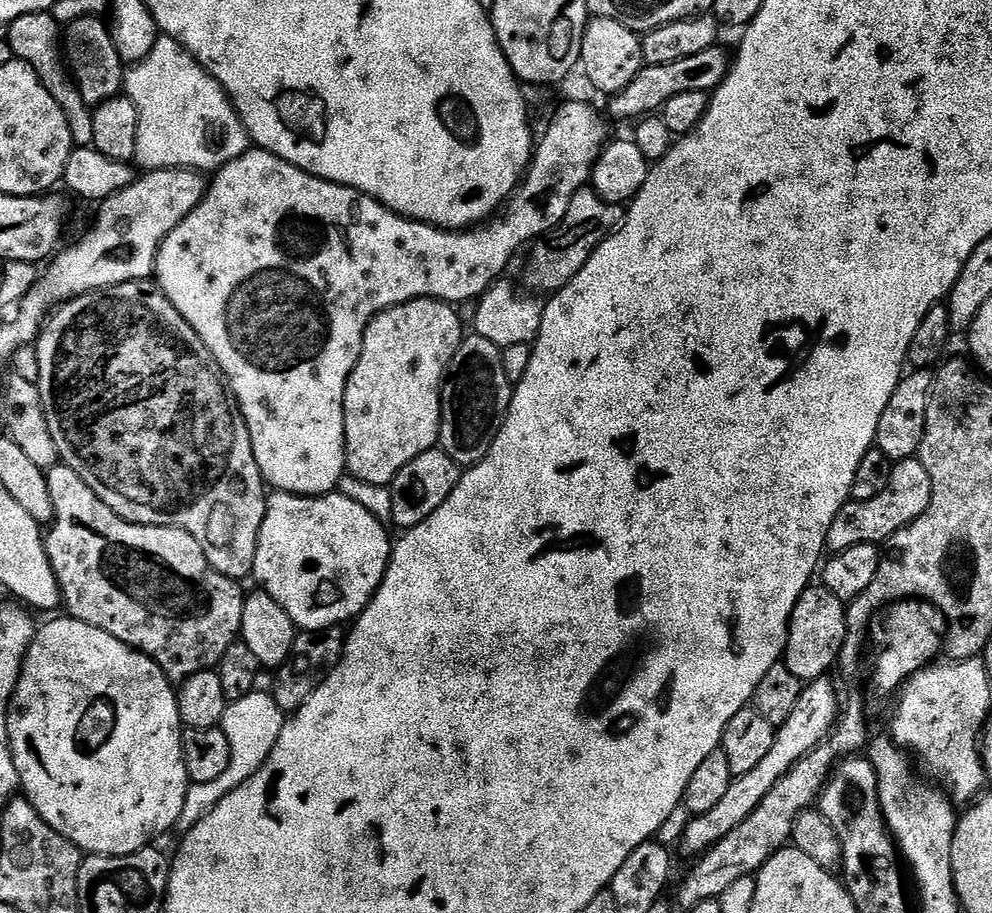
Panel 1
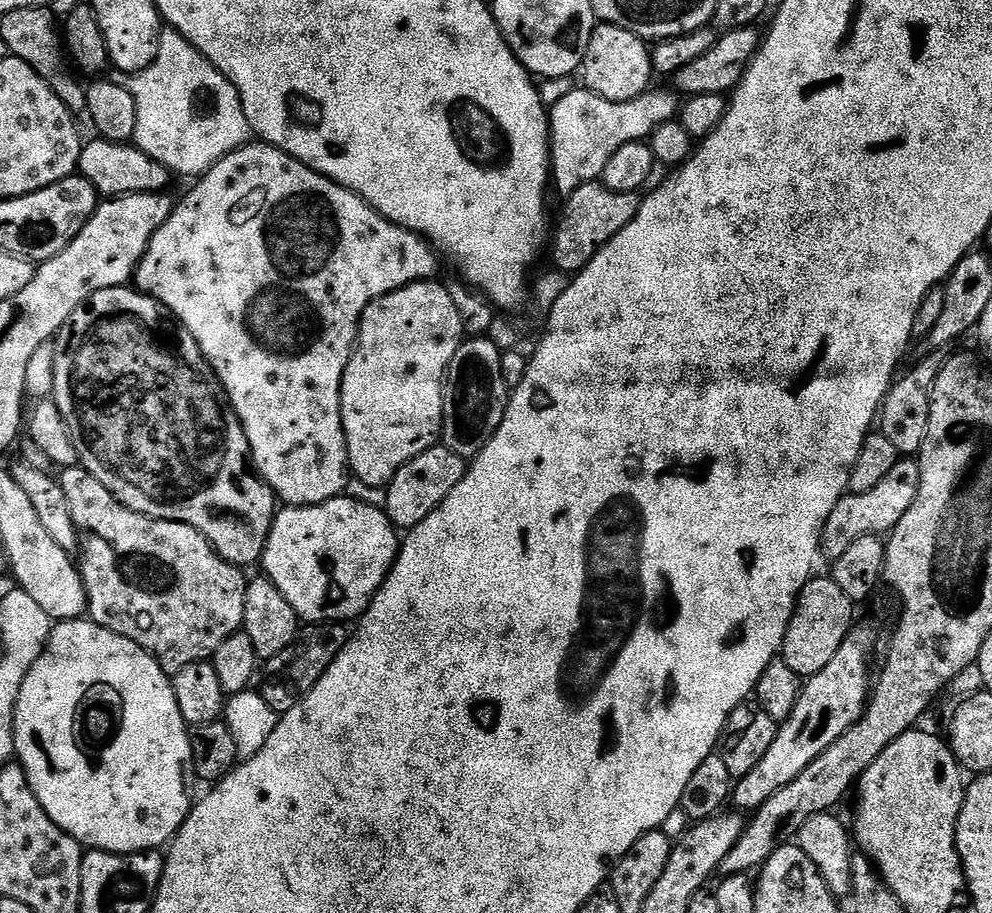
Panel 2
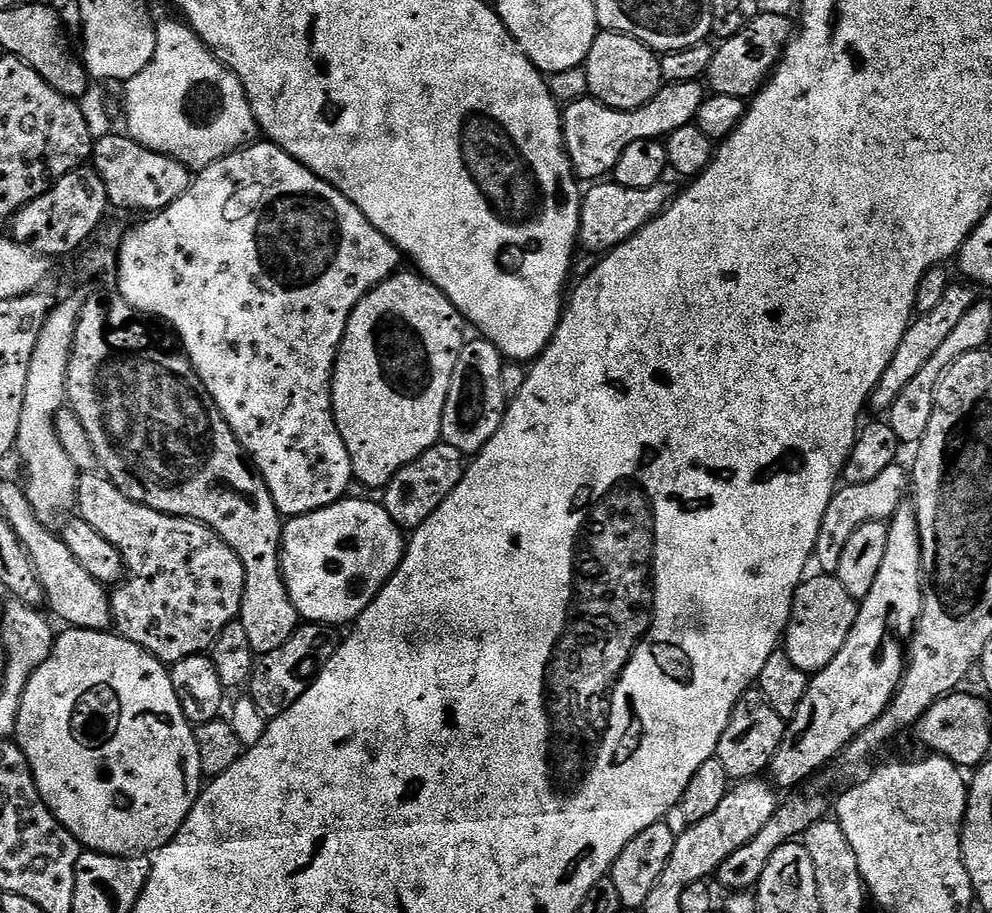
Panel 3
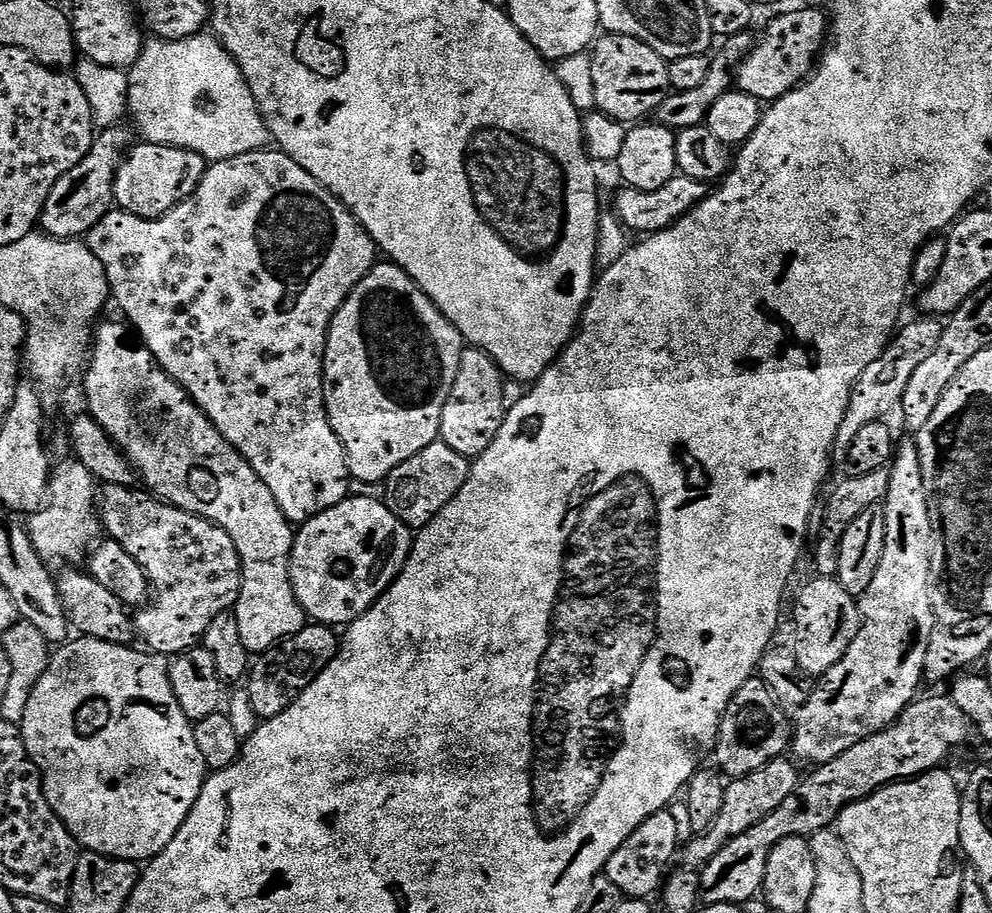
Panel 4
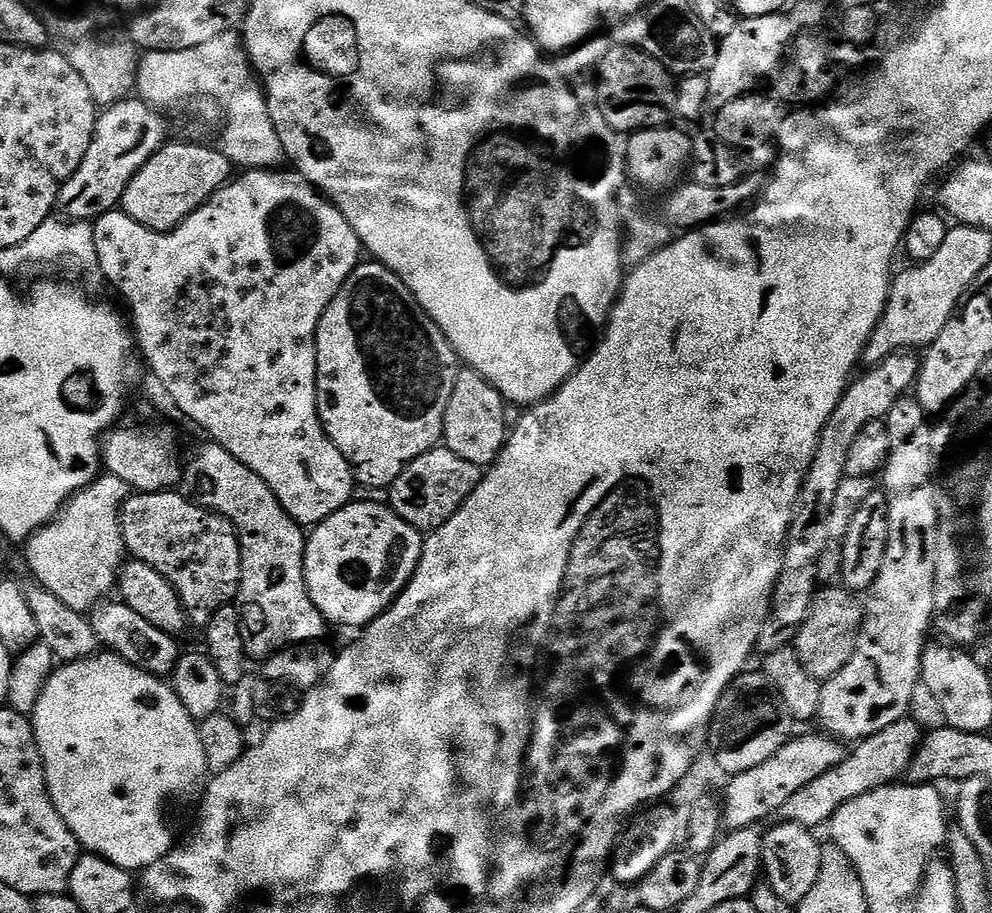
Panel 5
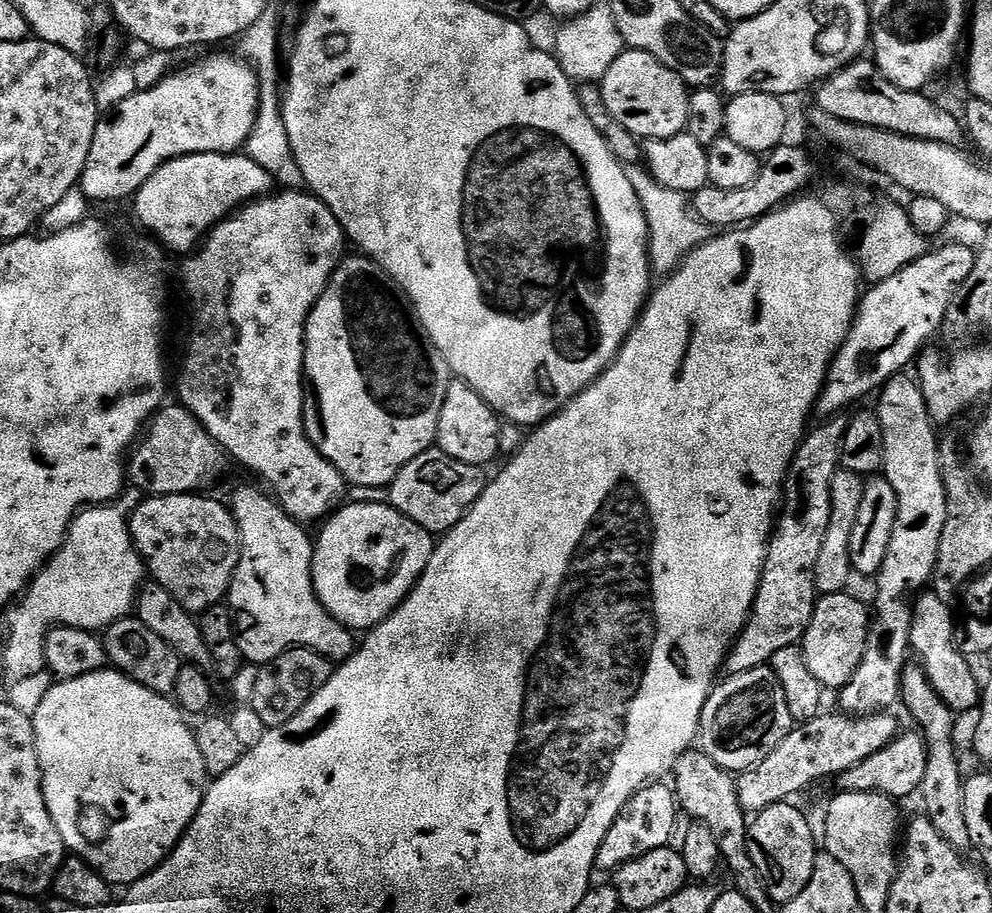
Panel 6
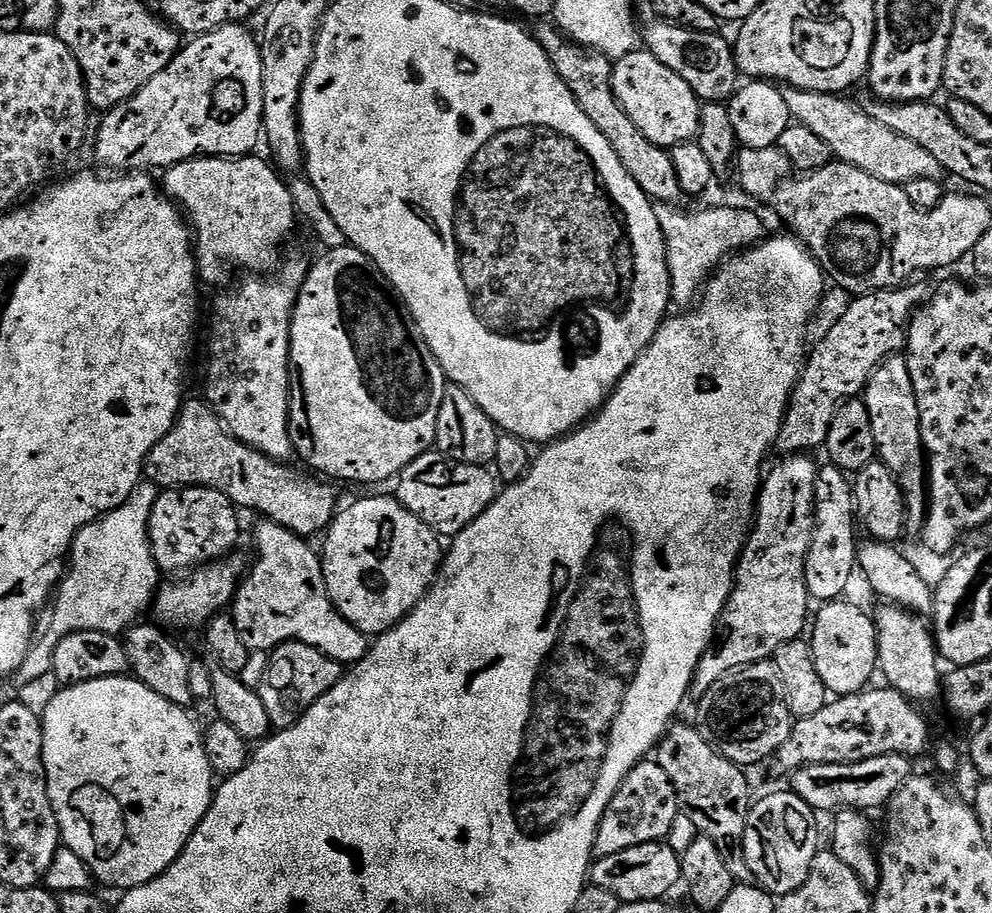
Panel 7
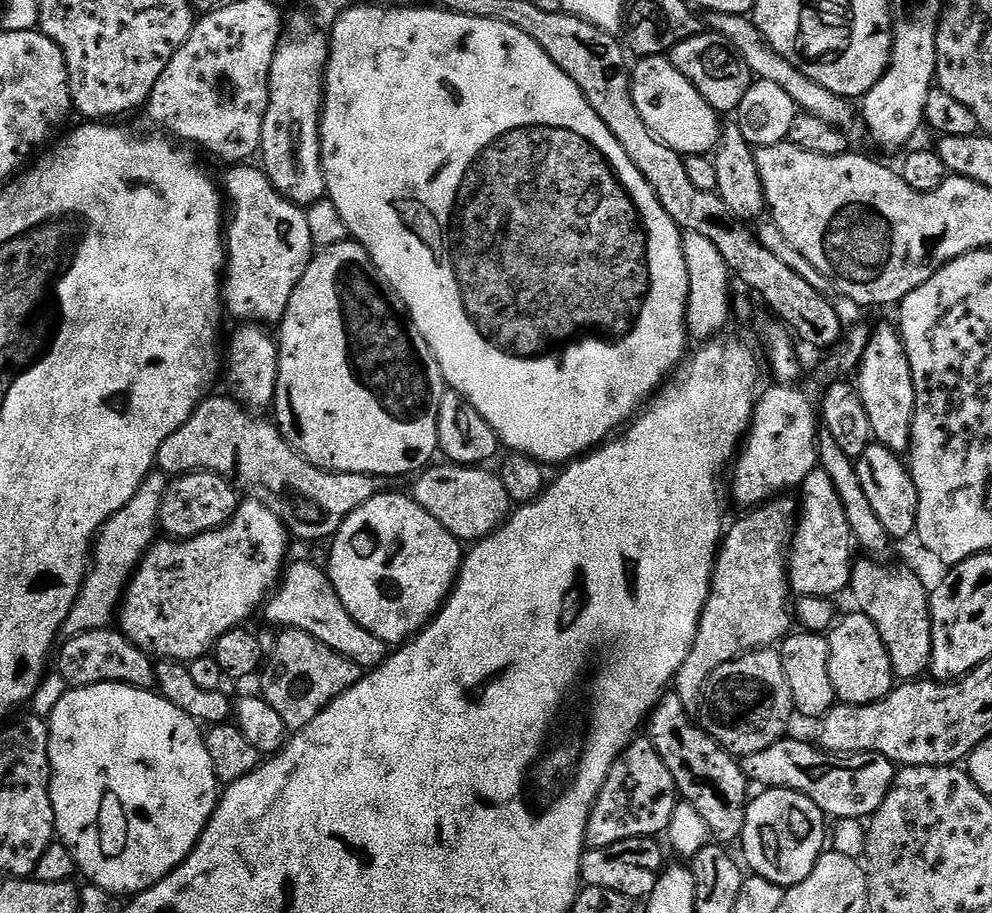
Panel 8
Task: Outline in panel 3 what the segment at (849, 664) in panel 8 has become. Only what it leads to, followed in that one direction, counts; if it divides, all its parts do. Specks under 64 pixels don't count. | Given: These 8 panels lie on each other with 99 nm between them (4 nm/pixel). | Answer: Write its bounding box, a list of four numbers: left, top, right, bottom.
[782,575,858,674]

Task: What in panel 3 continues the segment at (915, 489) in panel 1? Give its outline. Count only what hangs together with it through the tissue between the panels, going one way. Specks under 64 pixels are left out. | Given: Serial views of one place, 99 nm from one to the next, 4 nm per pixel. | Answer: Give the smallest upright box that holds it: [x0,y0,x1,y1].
[814,462,910,574]

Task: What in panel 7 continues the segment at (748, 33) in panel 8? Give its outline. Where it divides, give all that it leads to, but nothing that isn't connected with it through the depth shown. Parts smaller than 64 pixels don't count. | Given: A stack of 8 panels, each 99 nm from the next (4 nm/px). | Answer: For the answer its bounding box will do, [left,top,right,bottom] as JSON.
[783,88,942,184]

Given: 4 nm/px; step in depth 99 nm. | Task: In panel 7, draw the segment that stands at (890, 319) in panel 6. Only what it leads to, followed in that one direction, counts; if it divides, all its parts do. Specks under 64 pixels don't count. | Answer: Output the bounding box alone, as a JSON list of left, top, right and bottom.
[775,282,926,454]

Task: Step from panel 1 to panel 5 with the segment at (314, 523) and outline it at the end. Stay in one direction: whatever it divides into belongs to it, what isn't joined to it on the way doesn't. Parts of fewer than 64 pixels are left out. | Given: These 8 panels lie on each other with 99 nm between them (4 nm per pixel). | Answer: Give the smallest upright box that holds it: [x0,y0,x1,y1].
[304,500,425,629]

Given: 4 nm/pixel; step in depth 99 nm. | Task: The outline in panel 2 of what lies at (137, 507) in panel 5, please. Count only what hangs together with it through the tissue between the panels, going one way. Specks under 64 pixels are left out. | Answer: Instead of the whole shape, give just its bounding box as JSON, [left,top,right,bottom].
[58,466,250,674]

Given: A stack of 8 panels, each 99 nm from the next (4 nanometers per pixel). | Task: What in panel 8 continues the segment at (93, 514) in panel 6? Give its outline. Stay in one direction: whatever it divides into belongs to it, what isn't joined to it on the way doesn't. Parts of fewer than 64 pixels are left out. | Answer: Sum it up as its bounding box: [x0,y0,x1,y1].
[62,470,169,637]

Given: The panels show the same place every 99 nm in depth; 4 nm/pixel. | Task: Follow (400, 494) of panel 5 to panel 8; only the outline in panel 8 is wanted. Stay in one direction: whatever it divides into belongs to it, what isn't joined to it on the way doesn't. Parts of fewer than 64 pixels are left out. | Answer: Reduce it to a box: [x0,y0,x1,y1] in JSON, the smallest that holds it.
[410,462,514,542]

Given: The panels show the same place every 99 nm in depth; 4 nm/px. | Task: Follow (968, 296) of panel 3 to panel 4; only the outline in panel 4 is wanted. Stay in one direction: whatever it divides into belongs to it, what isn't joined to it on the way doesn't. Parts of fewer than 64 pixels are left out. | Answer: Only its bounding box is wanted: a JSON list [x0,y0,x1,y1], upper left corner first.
[832,318,944,461]

